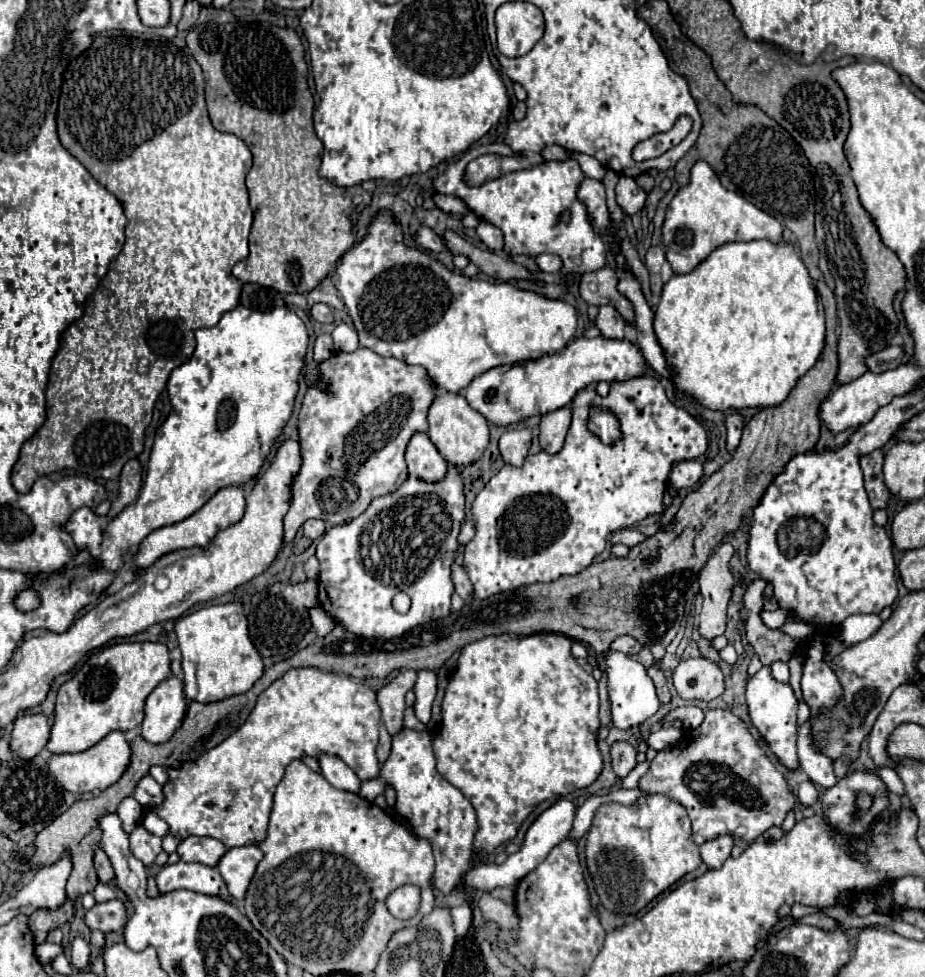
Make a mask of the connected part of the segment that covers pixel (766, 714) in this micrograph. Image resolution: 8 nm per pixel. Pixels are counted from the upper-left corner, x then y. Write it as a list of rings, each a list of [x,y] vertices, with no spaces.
[[[763,666],[747,684],[747,706],[749,706],[749,716],[755,728],[759,730],[761,736],[767,738],[771,752],[779,758],[779,762],[787,770],[797,770],[799,760],[797,760],[797,750],[795,750],[795,740],[797,740],[797,700],[793,696],[793,690],[789,684],[779,684],[773,680],[769,666]]]

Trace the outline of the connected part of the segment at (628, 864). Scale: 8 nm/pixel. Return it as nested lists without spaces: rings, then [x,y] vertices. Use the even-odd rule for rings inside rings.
[[[641,796],[633,806],[623,806],[617,802],[603,804],[593,816],[593,824],[587,834],[585,856],[601,904],[619,916],[637,914],[653,898],[663,894],[669,886],[679,882],[685,874],[693,872],[701,864],[699,846],[691,840],[691,820],[685,808],[673,800],[667,800],[667,796]]]

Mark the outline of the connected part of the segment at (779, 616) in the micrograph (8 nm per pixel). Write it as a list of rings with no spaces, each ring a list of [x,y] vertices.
[[[763,610],[761,612],[761,620],[769,626],[769,628],[781,628],[787,620],[787,616],[783,616],[783,612],[775,610],[775,612],[769,612],[769,610]]]

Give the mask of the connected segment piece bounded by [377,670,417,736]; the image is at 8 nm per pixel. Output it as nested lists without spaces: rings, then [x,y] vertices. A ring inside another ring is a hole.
[[[401,670],[377,694],[377,702],[379,702],[379,708],[381,708],[381,718],[383,718],[385,728],[391,732],[391,736],[395,736],[403,728],[405,694],[411,690],[407,686],[413,686],[415,680],[417,680],[417,672]]]

